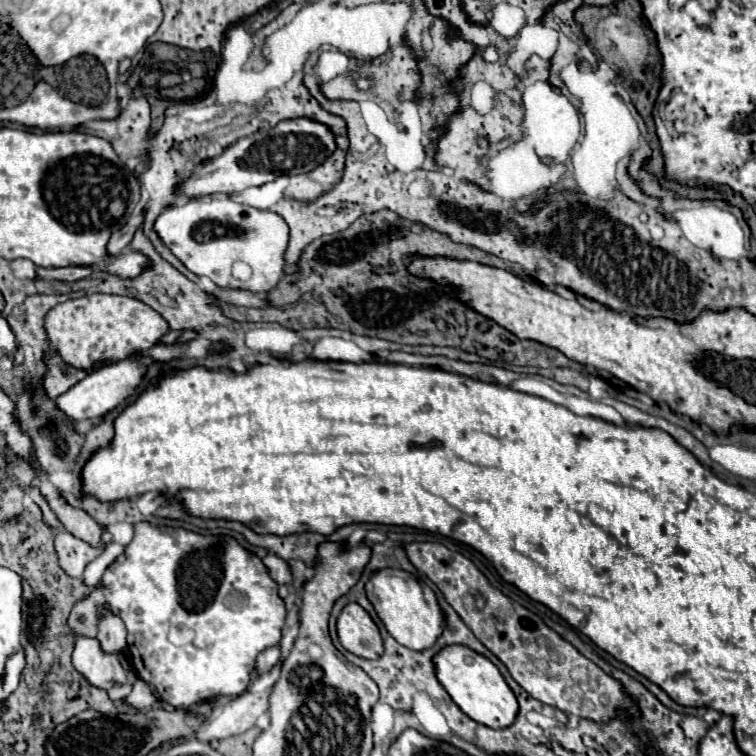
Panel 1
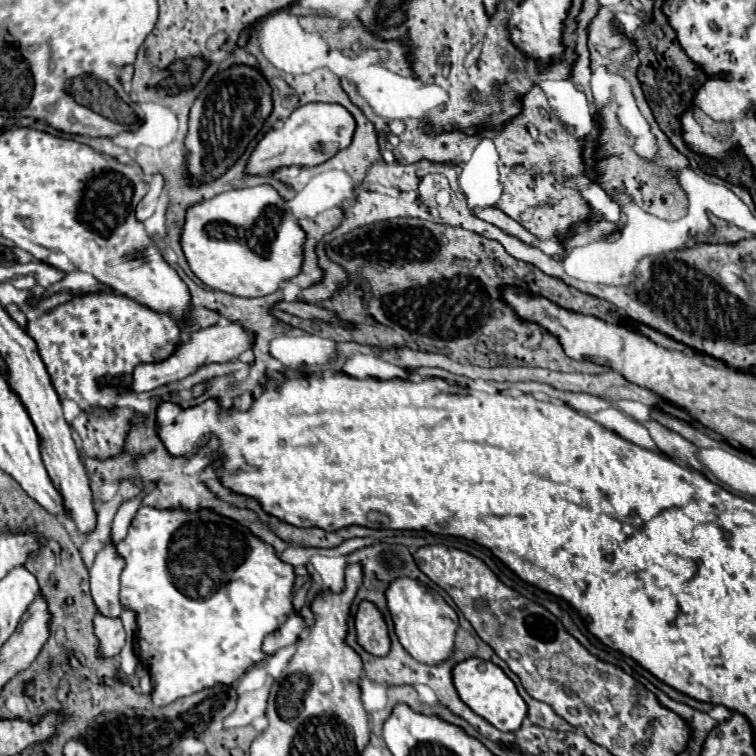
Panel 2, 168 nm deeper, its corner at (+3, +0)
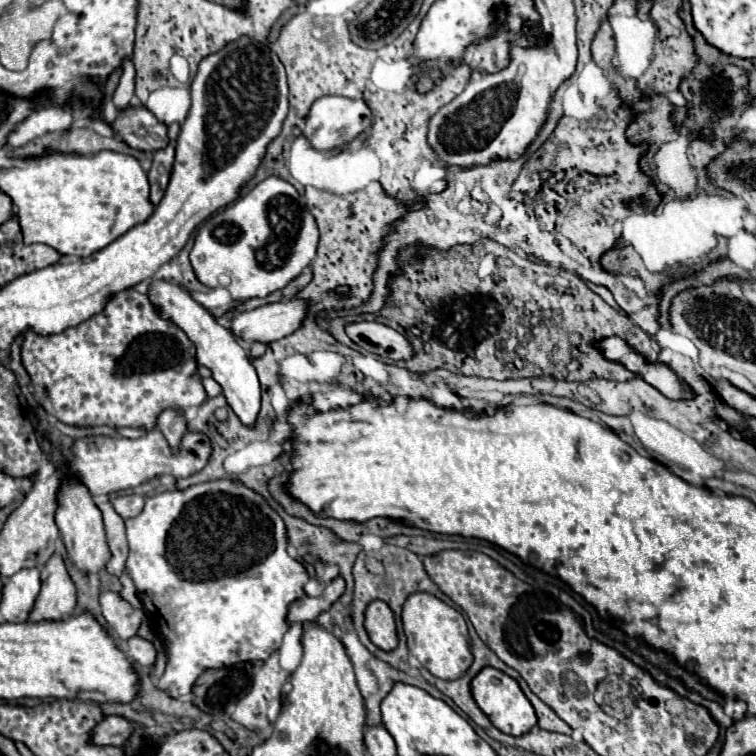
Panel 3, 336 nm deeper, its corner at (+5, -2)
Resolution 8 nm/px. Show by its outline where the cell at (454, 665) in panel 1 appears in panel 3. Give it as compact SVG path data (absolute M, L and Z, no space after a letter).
M483 668L473 678L471 688L473 688L473 698L475 698L477 706L487 714L491 724L495 728L499 728L501 732L511 734L511 736L523 736L523 734L527 734L537 724L535 708L527 700L527 696L519 688L519 684L511 676L507 676L505 672L495 670L495 668Z

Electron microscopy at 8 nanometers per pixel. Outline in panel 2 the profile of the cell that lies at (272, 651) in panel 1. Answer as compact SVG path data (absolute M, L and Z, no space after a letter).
M293 612L279 630L275 630L273 634L269 634L269 636L263 640L263 652L265 652L267 656L273 656L277 650L293 644L293 642L299 638L299 634L301 634L303 628L305 628L303 618L301 618L297 612Z

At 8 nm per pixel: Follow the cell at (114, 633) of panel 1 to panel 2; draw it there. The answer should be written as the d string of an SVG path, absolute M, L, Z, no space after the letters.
M111 544L97 554L89 576L91 576L91 598L99 614L109 618L121 618L119 604L119 574L121 574L121 558L117 558L117 550Z

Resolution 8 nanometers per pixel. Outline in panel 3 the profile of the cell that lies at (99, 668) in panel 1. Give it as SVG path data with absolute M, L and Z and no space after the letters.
M101 592L99 600L107 624L121 640L127 640L137 634L141 622L145 620L143 608L133 608L127 600L119 596L119 592Z

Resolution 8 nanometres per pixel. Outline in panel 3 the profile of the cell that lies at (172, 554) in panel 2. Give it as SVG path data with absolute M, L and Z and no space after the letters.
M213 480L213 482L203 482L203 484L195 484L189 486L185 490L169 490L169 492L161 492L155 496L149 496L145 500L145 508L139 516L125 520L127 526L127 542L129 542L129 558L127 558L127 568L129 574L141 594L141 602L143 608L147 612L147 616L151 618L151 622L155 624L157 632L163 636L163 640L169 646L169 656L167 656L167 668L163 672L163 676L159 678L159 688L163 688L169 696L181 696L181 694L189 694L195 680L207 670L207 668L225 668L227 664L235 664L235 660L267 660L269 654L273 650L277 650L281 646L281 638L289 628L287 622L287 614L289 614L289 606L291 602L299 600L305 592L303 586L309 580L309 574L305 570L305 566L297 560L293 560L287 554L287 528L283 518L277 514L277 510L267 502L267 498L263 498L261 494L257 494L255 490L247 488L243 482L239 480Z

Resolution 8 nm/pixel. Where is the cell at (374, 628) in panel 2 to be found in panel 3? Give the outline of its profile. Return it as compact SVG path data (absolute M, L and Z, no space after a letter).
M373 600L367 606L365 628L367 628L369 638L373 640L373 644L377 644L383 650L393 650L397 646L397 642L399 642L395 616L393 616L391 608L383 600Z

